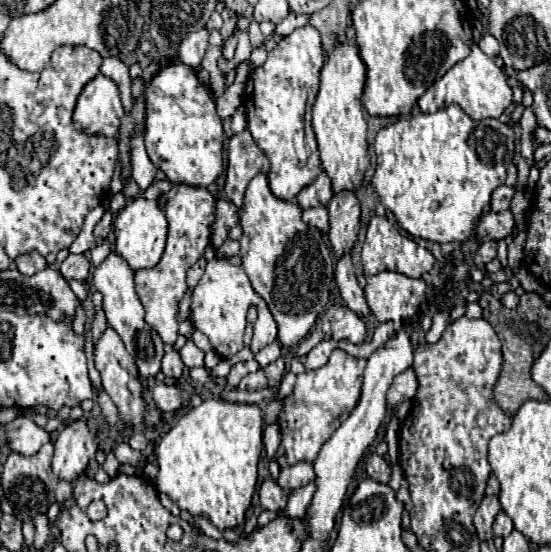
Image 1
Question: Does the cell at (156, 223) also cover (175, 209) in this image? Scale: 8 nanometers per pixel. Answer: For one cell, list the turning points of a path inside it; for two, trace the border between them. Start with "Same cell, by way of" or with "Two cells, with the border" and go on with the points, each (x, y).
Two cells, with the border (135, 272), (138, 269), (156, 267), (165, 251), (168, 220), (164, 211), (161, 210), (158, 201)

